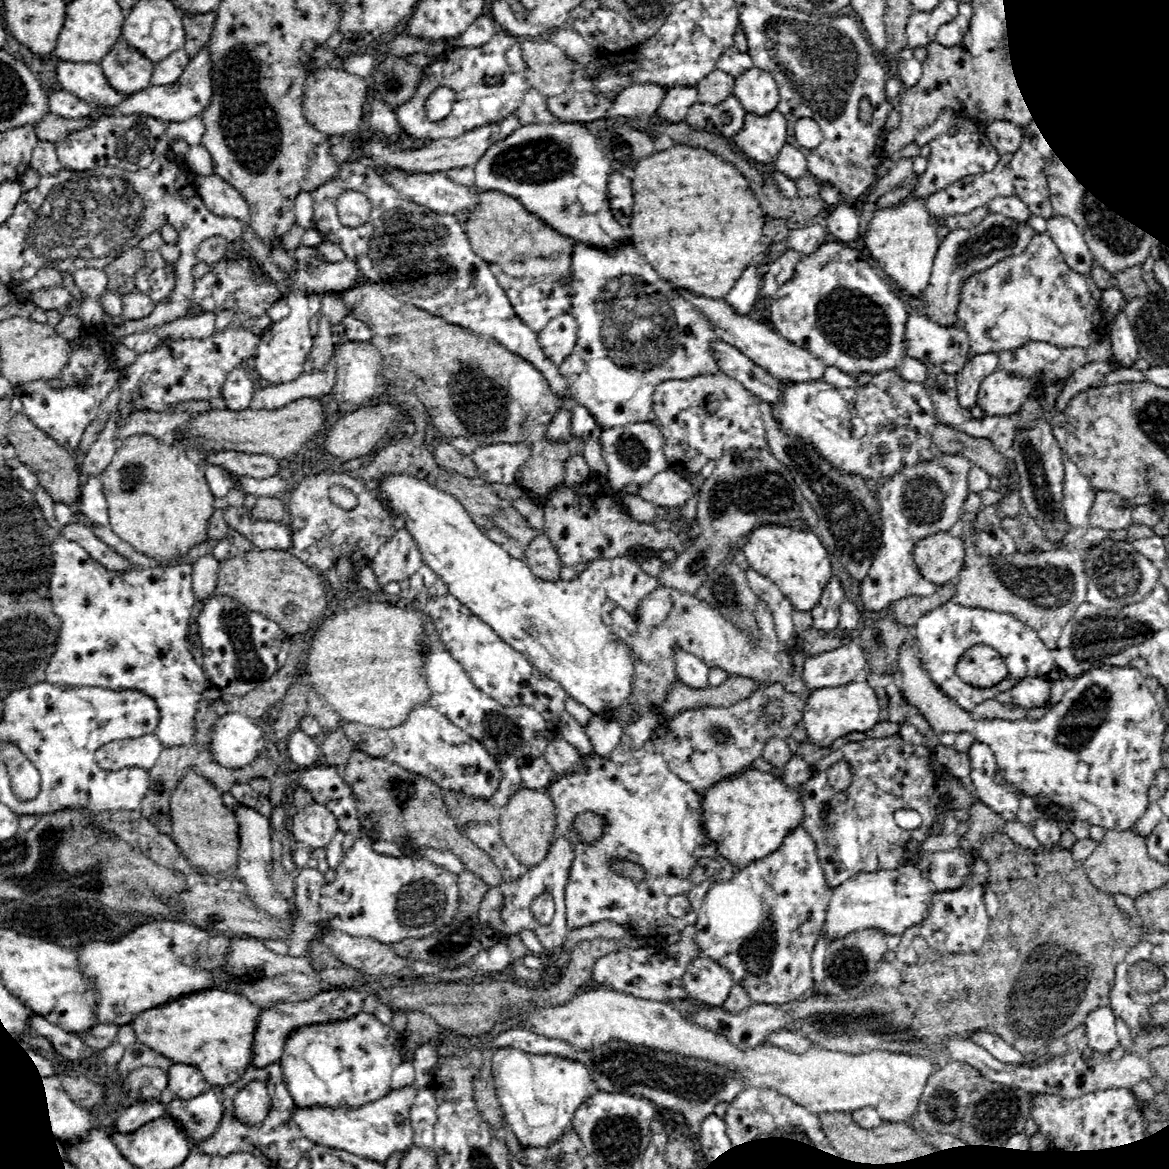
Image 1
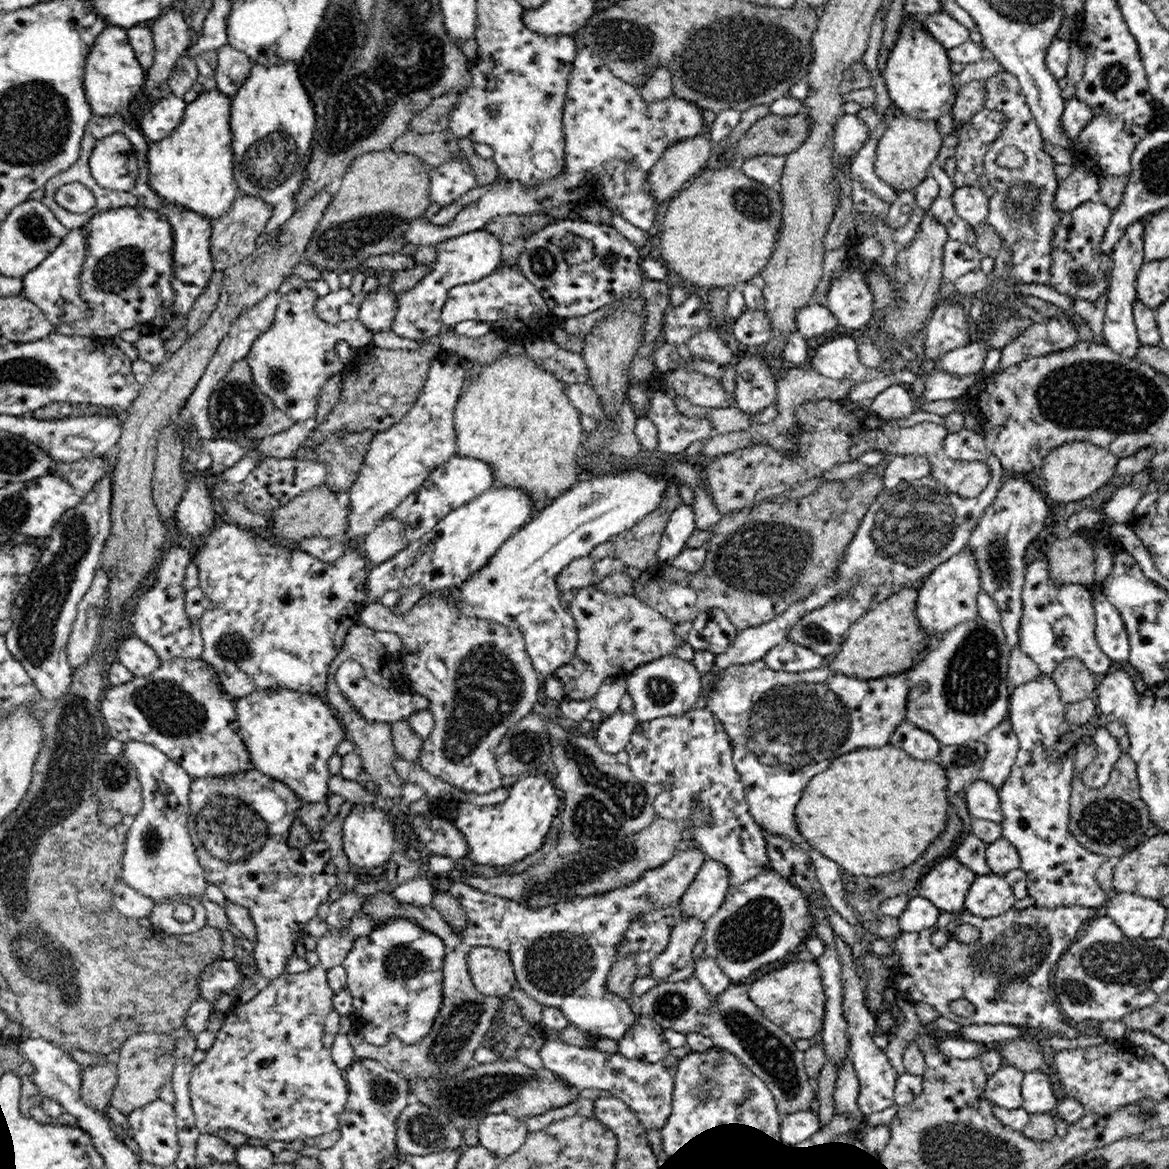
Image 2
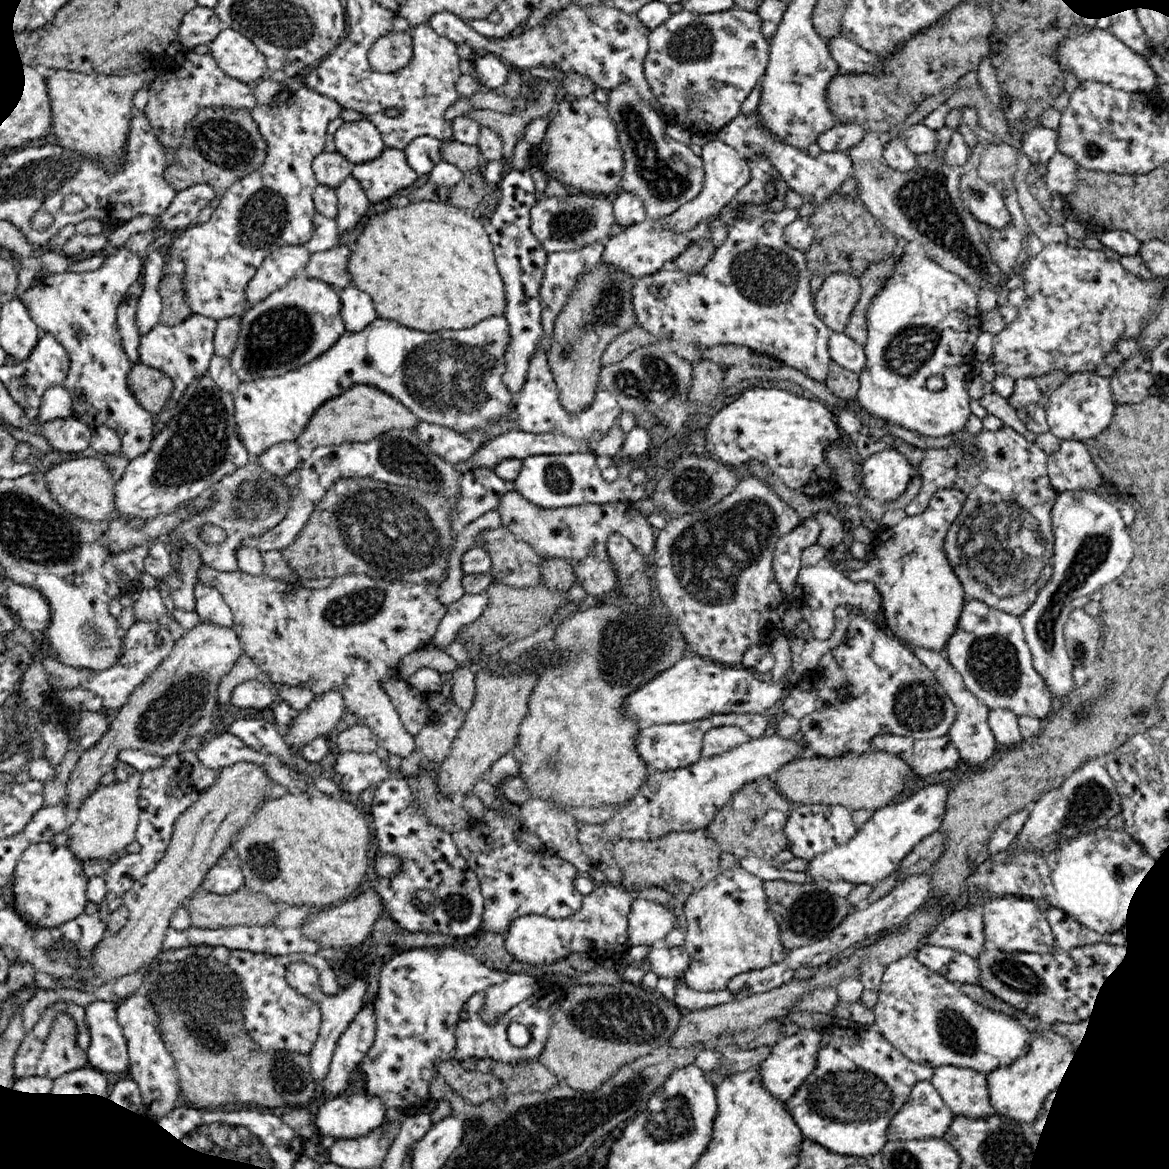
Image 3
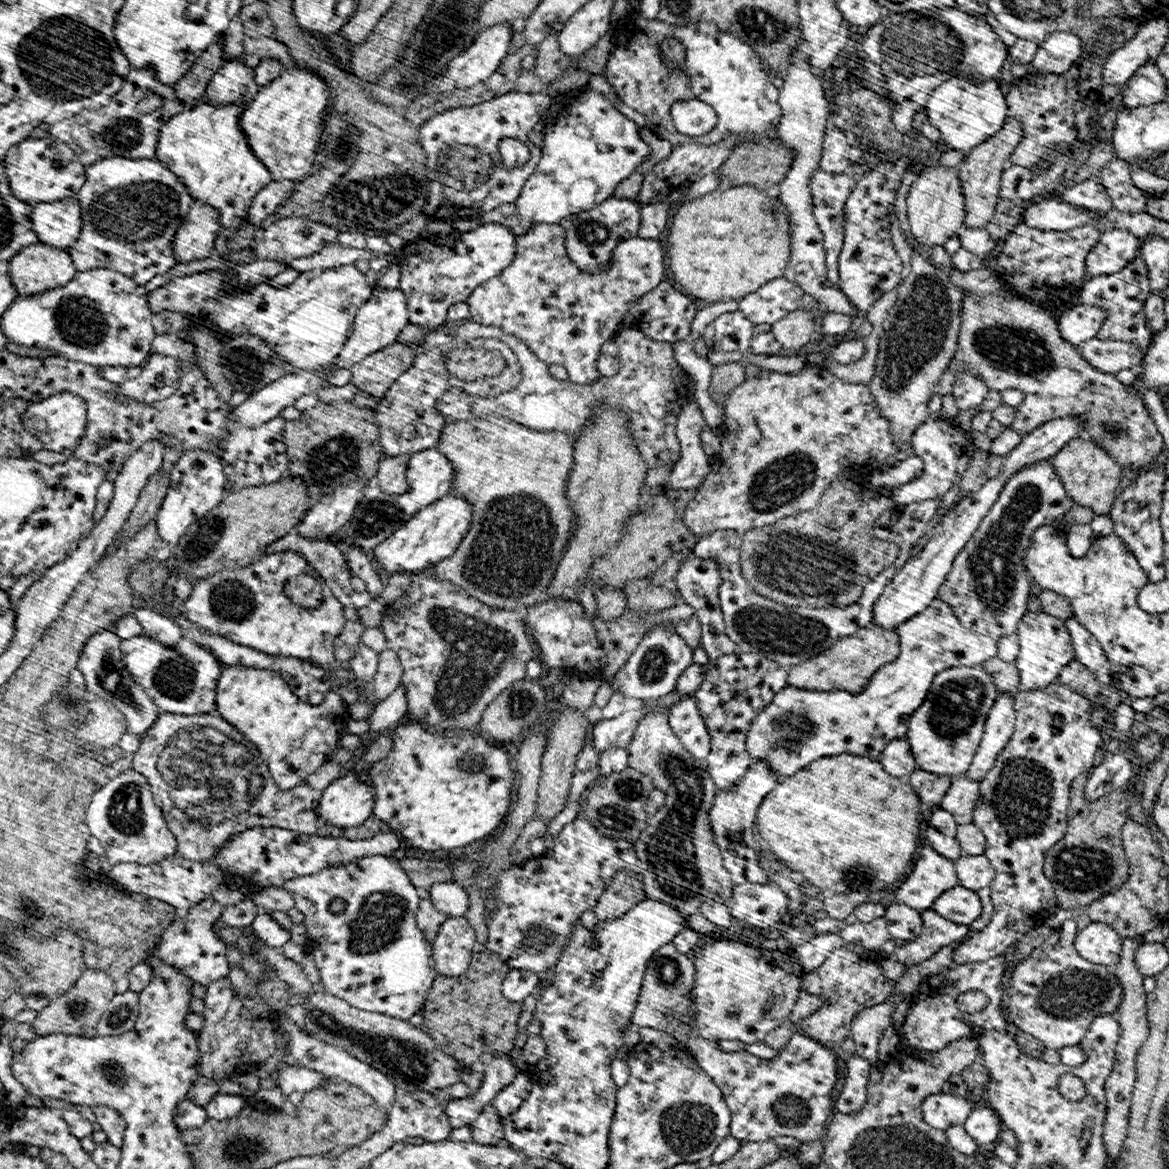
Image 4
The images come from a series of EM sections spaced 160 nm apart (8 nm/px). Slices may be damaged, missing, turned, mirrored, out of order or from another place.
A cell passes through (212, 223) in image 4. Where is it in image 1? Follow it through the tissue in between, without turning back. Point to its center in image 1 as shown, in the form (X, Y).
(275, 1020)

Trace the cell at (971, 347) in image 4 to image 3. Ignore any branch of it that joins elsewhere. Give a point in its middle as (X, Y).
(40, 544)

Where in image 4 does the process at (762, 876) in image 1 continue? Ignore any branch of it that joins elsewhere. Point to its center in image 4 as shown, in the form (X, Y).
(182, 679)

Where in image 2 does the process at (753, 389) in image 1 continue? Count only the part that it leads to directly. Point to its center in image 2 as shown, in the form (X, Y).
(563, 952)

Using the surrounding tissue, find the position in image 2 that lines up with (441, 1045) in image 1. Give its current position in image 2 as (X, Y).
(138, 365)

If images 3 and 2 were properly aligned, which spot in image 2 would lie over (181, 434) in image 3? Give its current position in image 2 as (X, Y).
(1011, 553)

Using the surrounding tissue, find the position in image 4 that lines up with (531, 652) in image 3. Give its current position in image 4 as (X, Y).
(609, 502)

